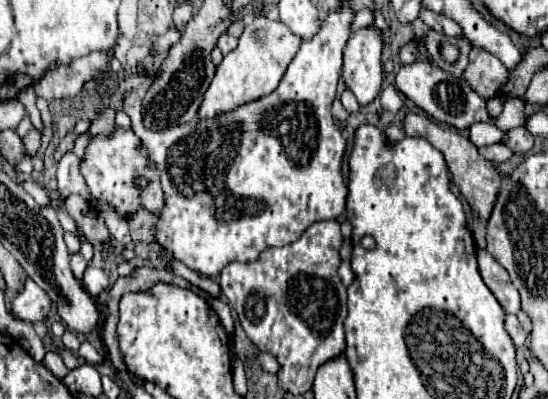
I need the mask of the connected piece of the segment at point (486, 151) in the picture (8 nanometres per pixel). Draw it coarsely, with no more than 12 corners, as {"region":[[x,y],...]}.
{"region":[[505,144],[479,148],[479,154],[493,162],[505,162],[513,152]]}

